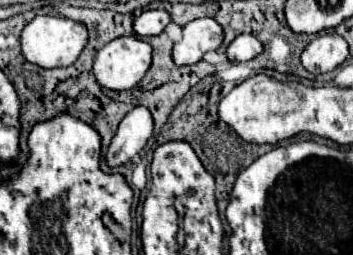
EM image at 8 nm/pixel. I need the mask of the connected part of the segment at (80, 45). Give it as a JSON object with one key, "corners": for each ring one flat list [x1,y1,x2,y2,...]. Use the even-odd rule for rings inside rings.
{"corners":[[37,16,33,18,21,34,21,48,27,62,37,64,41,68,59,68,71,66,87,44,87,28,81,22,73,22,69,18,59,16]]}

